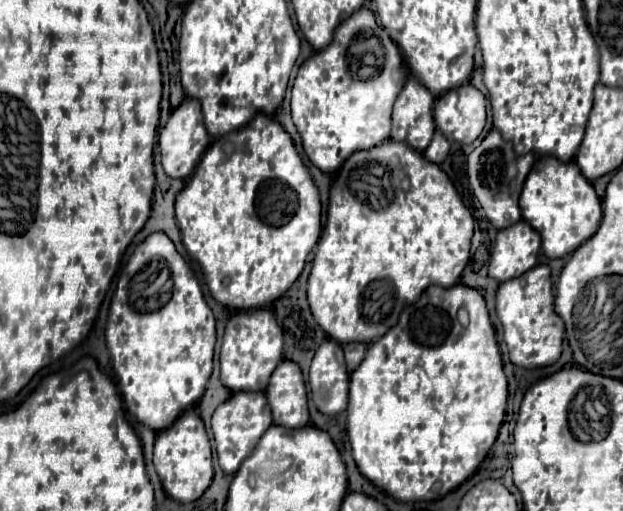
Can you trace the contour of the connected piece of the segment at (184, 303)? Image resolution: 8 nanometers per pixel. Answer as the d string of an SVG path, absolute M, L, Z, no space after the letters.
M153 232L149 234L139 246L137 250L131 254L129 258L129 268L125 272L137 272L139 268L143 268L149 260L153 258L165 258L165 262L169 264L171 276L173 276L173 294L171 300L161 306L155 312L145 312L139 314L135 312L127 302L121 302L119 292L113 296L111 300L111 308L109 308L109 320L107 320L107 330L105 330L105 342L107 348L111 352L111 360L113 360L113 368L117 374L117 382L119 382L119 390L123 396L123 402L127 406L127 410L145 426L153 428L153 430L163 430L167 428L181 412L185 412L187 408L195 406L207 386L207 380L211 376L213 370L213 348L216 343L216 319L213 318L211 308L207 306L201 286L195 280L191 268L185 264L185 260L181 258L181 254L177 252L173 240L165 234L165 232Z

